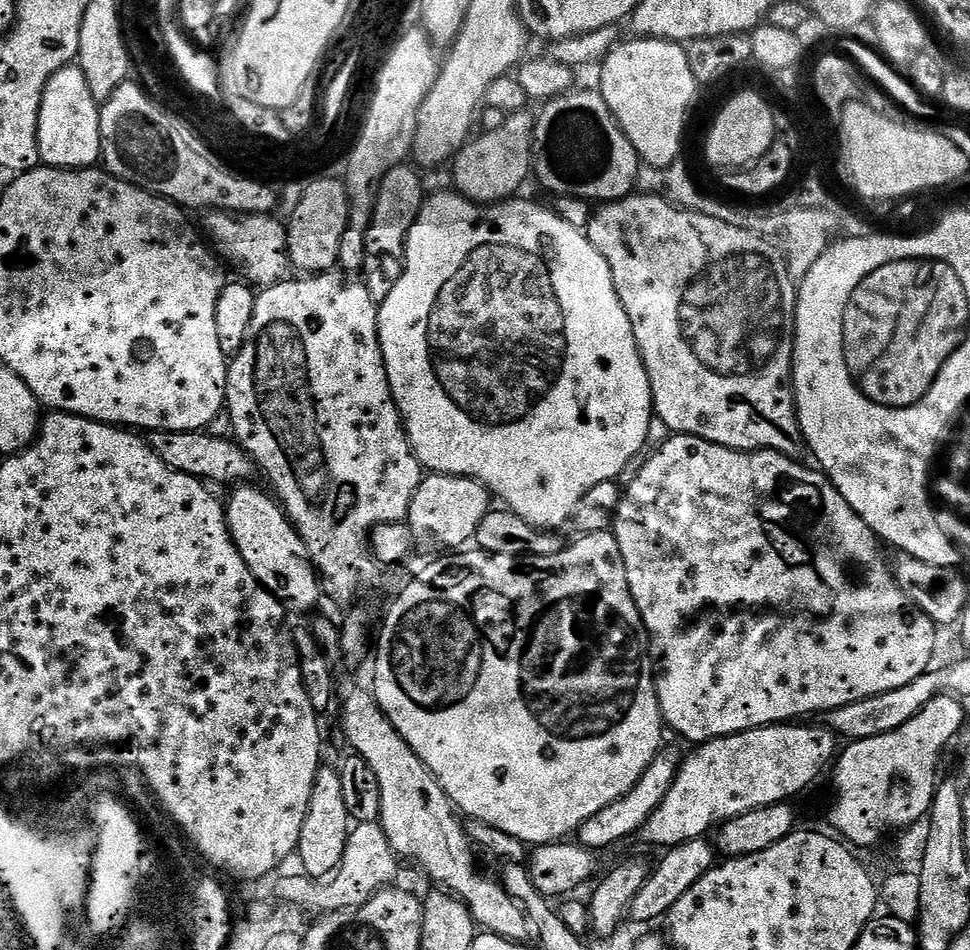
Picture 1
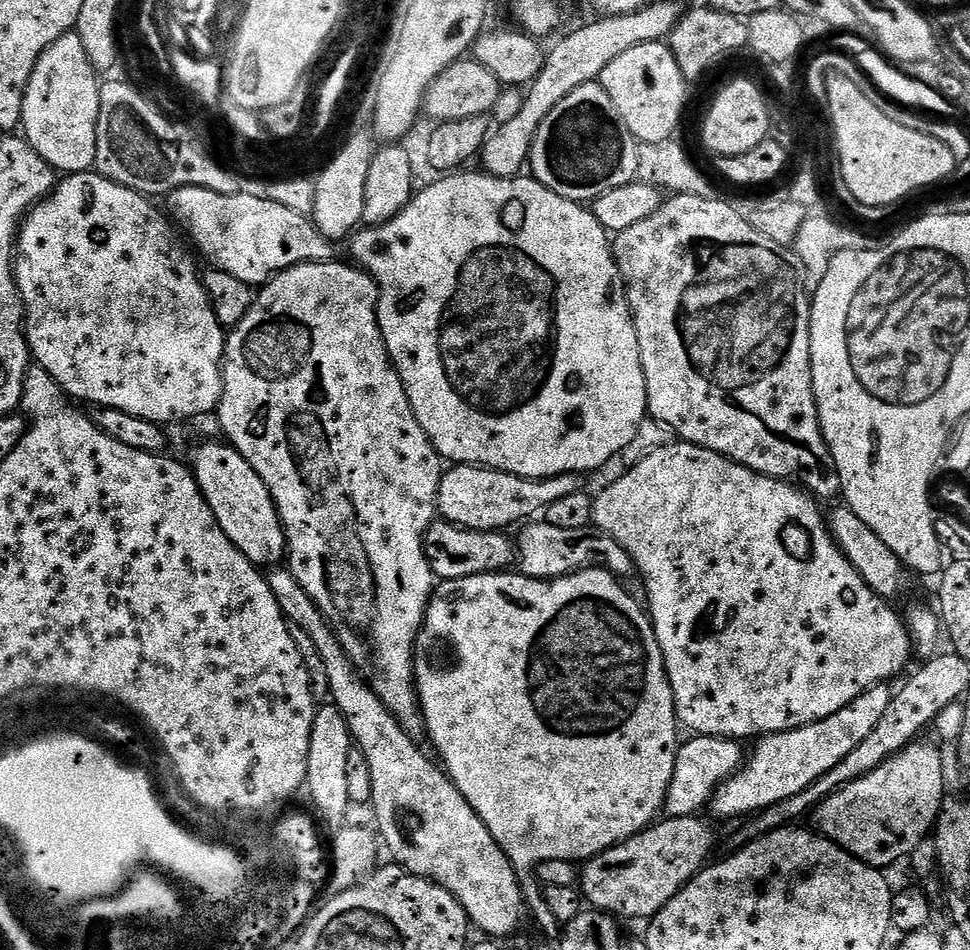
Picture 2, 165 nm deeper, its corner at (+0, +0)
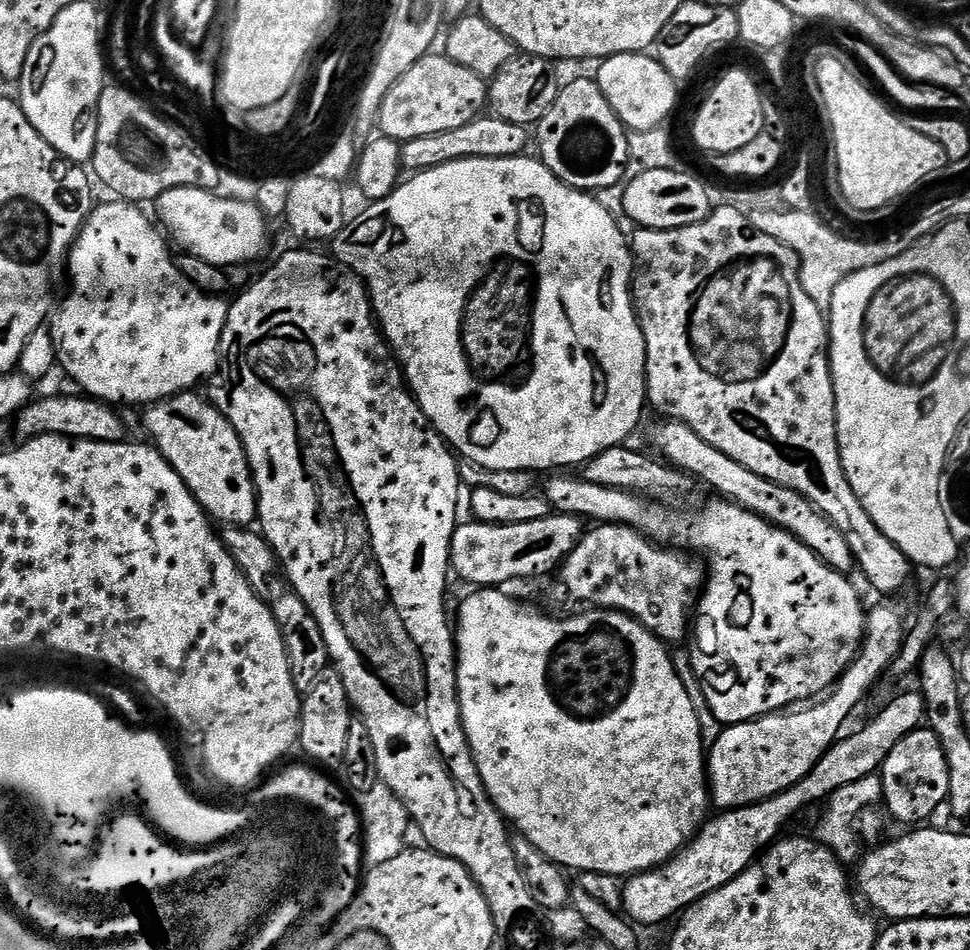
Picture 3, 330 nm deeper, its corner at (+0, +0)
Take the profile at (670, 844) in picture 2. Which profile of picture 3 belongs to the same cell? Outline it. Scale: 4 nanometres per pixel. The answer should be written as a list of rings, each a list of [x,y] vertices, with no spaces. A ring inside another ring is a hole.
[[[916,690],[904,692],[901,696],[894,697],[865,728],[860,728],[857,732],[852,733],[849,731],[847,735],[832,744],[830,750],[818,762],[818,766],[814,766],[814,770],[810,770],[810,774],[806,774],[806,778],[802,778],[802,782],[782,790],[782,794],[774,794],[757,804],[724,810],[716,814],[720,816],[713,815],[700,829],[696,839],[688,847],[683,848],[681,852],[676,853],[667,864],[661,864],[659,868],[651,868],[649,872],[637,872],[635,876],[627,877],[623,881],[623,911],[626,913],[627,919],[636,926],[641,926],[640,924],[664,924],[671,916],[673,918],[679,917],[681,913],[699,902],[706,894],[710,894],[714,890],[726,886],[726,882],[738,878],[738,874],[742,874],[749,866],[756,863],[761,853],[781,839],[783,832],[780,831],[803,808],[808,808],[811,804],[818,803],[819,800],[819,804],[827,801],[842,786],[847,786],[860,778],[866,778],[868,775],[879,773],[883,769],[890,750],[894,750],[894,746],[898,746],[898,742],[902,742],[902,738],[906,738],[906,734],[910,734],[921,727],[925,720],[926,709],[923,695]]]

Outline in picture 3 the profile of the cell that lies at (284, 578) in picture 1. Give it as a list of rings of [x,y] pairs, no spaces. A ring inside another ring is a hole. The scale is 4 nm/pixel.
[[[195,391],[180,392],[168,400],[151,405],[144,416],[144,428],[149,432],[151,443],[164,455],[166,462],[186,482],[186,486],[194,494],[205,512],[213,521],[224,526],[252,526],[257,523],[256,485],[252,478],[252,467],[248,465],[248,456],[244,453],[242,442],[230,426],[230,422],[216,409],[211,399],[195,396]]]

